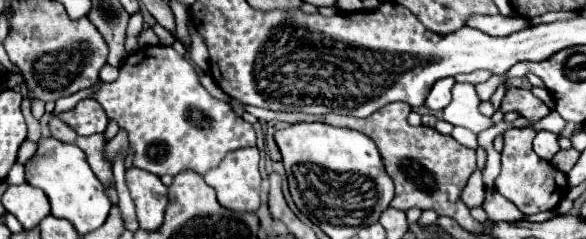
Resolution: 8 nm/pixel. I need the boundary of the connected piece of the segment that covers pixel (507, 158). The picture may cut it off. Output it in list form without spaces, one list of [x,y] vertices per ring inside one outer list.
[[[522,127],[522,129],[510,129],[504,133],[504,149],[502,149],[502,173],[496,179],[496,189],[508,197],[514,205],[518,205],[518,209],[530,211],[530,213],[540,213],[542,209],[554,209],[554,207],[546,207],[546,205],[558,205],[560,199],[566,197],[568,191],[568,177],[556,169],[554,165],[550,165],[548,161],[544,161],[542,157],[538,157],[532,149],[532,137],[534,137],[534,129]]]

